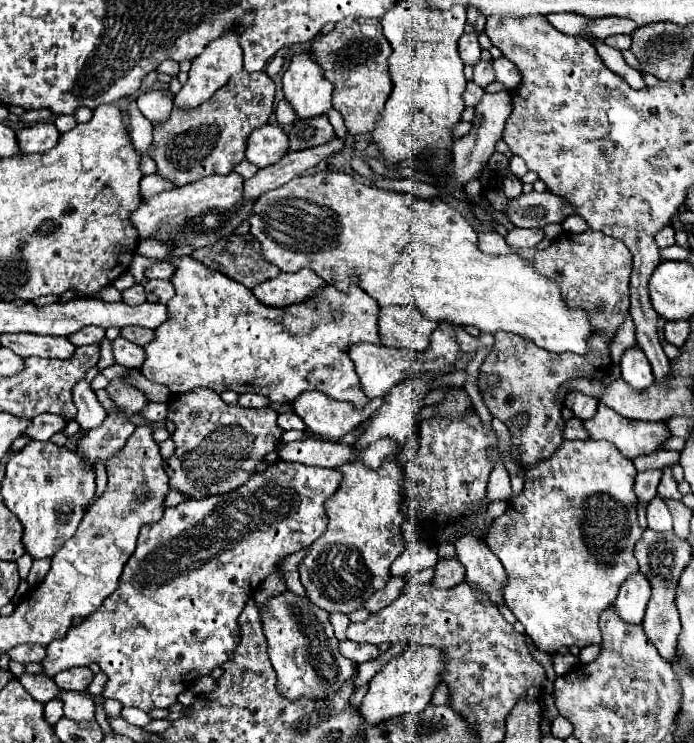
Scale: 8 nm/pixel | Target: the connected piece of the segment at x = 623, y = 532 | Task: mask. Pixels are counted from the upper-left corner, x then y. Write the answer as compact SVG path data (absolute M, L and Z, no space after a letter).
M563 440L563 444L553 452L553 456L545 458L545 462L539 462L537 466L531 466L529 470L525 470L525 486L521 494L515 494L509 498L509 508L503 516L499 516L485 538L485 544L489 546L489 550L501 560L507 576L509 576L509 584L505 586L503 594L505 594L505 604L509 606L509 610L515 614L515 618L525 626L527 636L531 638L533 646L541 652L547 654L555 654L561 646L589 646L589 644L599 644L601 642L601 632L599 632L599 614L609 608L613 604L613 600L617 598L617 590L619 586L625 582L627 576L631 576L633 572L637 572L637 560L633 556L633 546L635 542L641 538L643 530L637 524L637 498L633 492L633 482L635 482L635 466L629 458L625 458L617 446L613 446L607 440Z

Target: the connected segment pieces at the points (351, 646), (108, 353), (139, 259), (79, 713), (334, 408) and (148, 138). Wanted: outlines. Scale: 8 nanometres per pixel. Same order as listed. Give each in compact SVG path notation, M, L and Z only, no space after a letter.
M345 640L339 644L339 652L353 660L355 664L363 664L363 662L369 662L373 658L377 658L379 654L379 648L375 644L357 644L357 642L351 642L351 640Z
M105 338L100 344L100 359L98 361L99 370L112 365L115 361L112 354L111 341Z
M135 253L133 256L133 260L129 266L129 272L134 276L135 283L139 284L141 281L145 280L144 272L147 268L150 268L155 262L158 260L153 260L150 258L145 258L143 256L139 256L139 254Z
M59 692L57 700L63 702L65 716L75 722L89 722L95 718L95 706L93 700L89 700L85 694L79 692Z
M309 390L305 394L299 394L291 406L297 416L307 424L309 430L323 434L325 438L337 440L345 436L347 432L355 430L363 420L367 420L379 406L383 404L383 398L369 400L365 408L353 406L353 402L341 402L327 398L321 390Z
M135 102L129 104L129 114L131 114L131 140L133 140L135 150L139 154L151 156L149 154L149 148L153 144L153 126L151 126L151 122L139 112Z

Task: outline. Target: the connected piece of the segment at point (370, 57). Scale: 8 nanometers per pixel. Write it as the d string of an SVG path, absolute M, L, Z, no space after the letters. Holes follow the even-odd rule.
M347 18L335 28L313 40L311 56L319 62L325 72L325 78L333 82L333 108L337 108L345 120L345 126L351 136L367 134L373 130L373 124L379 118L389 94L391 94L391 78L387 58L391 54L391 44L381 32L379 20L363 20L363 18ZM369 24L369 36L365 34Z

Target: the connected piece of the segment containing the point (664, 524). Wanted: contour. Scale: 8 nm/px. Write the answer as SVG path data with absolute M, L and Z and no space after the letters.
M655 496L647 504L647 522L649 522L649 528L653 528L657 532L669 532L669 530L673 530L671 514L669 514L665 502L659 496Z

